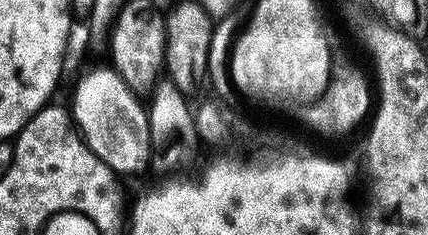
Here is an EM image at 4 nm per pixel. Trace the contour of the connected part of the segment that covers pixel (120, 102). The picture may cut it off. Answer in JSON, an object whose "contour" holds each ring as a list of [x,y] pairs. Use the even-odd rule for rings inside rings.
{"contour":[[[111,68],[91,70],[75,86],[75,124],[89,149],[120,176],[139,174],[151,162],[151,125],[139,98]]]}

